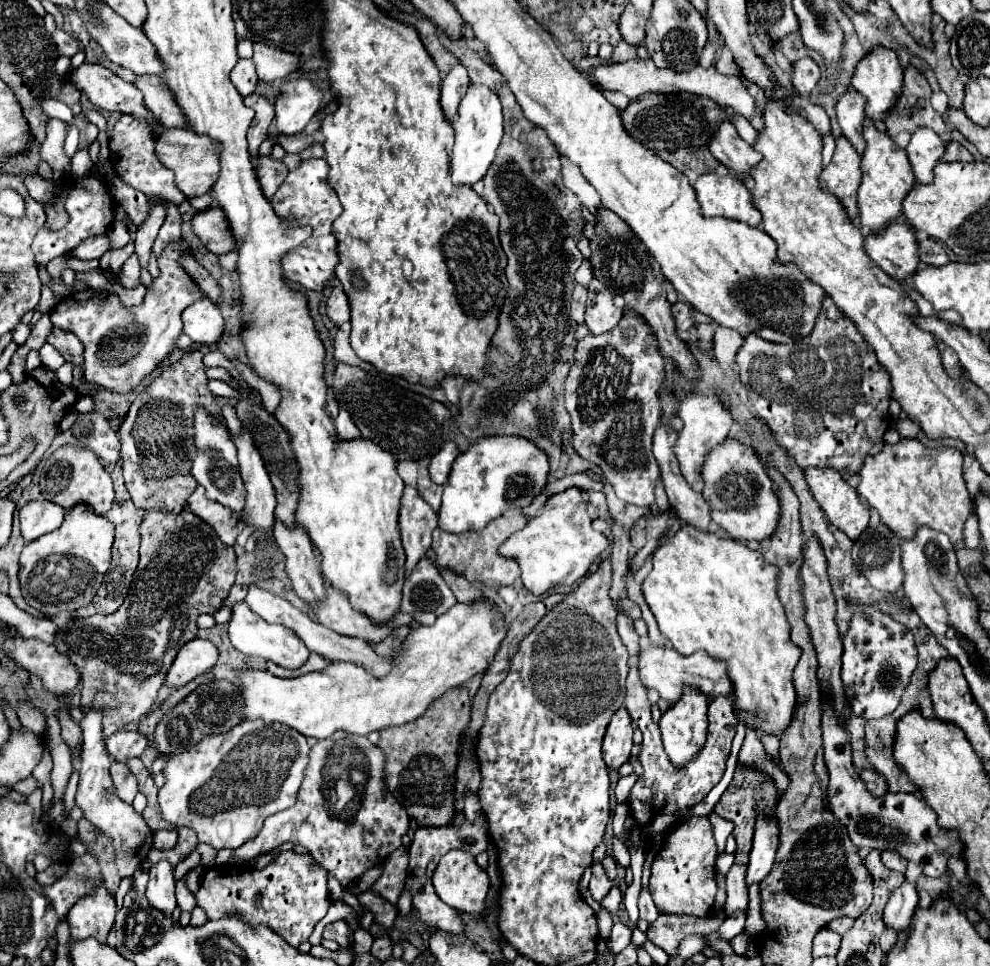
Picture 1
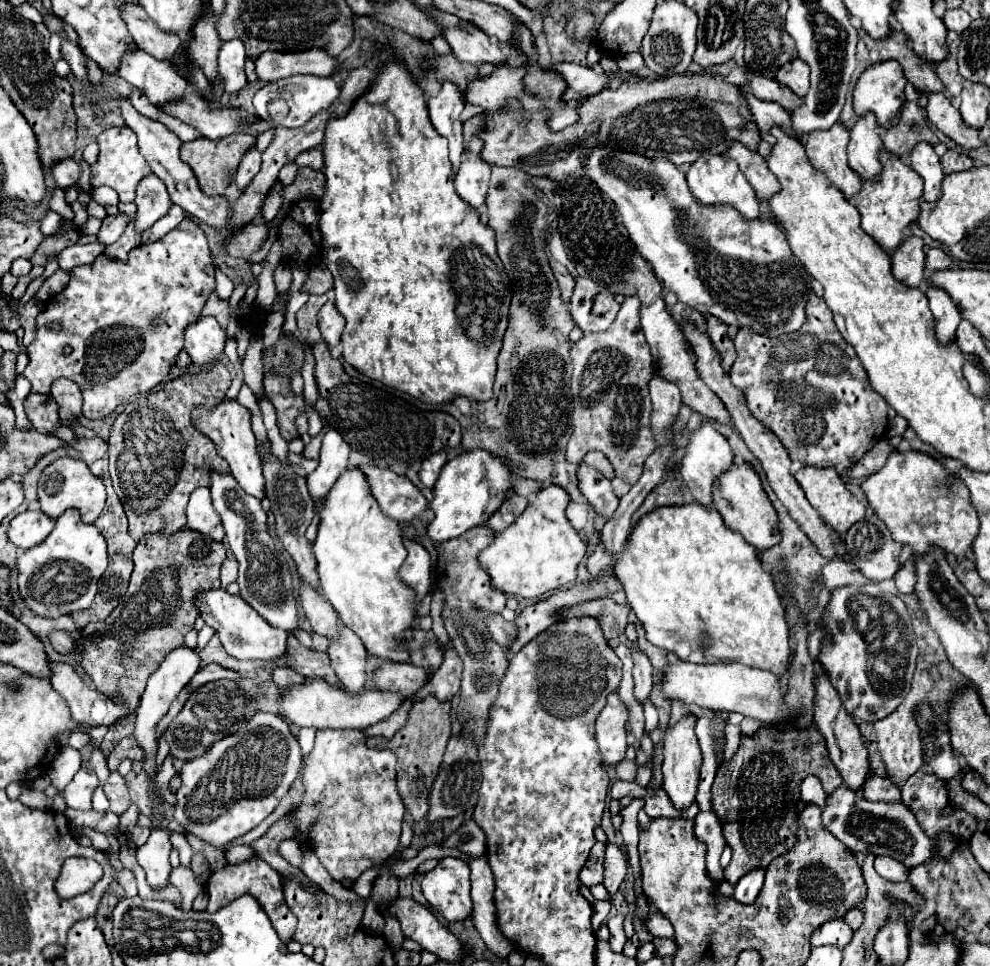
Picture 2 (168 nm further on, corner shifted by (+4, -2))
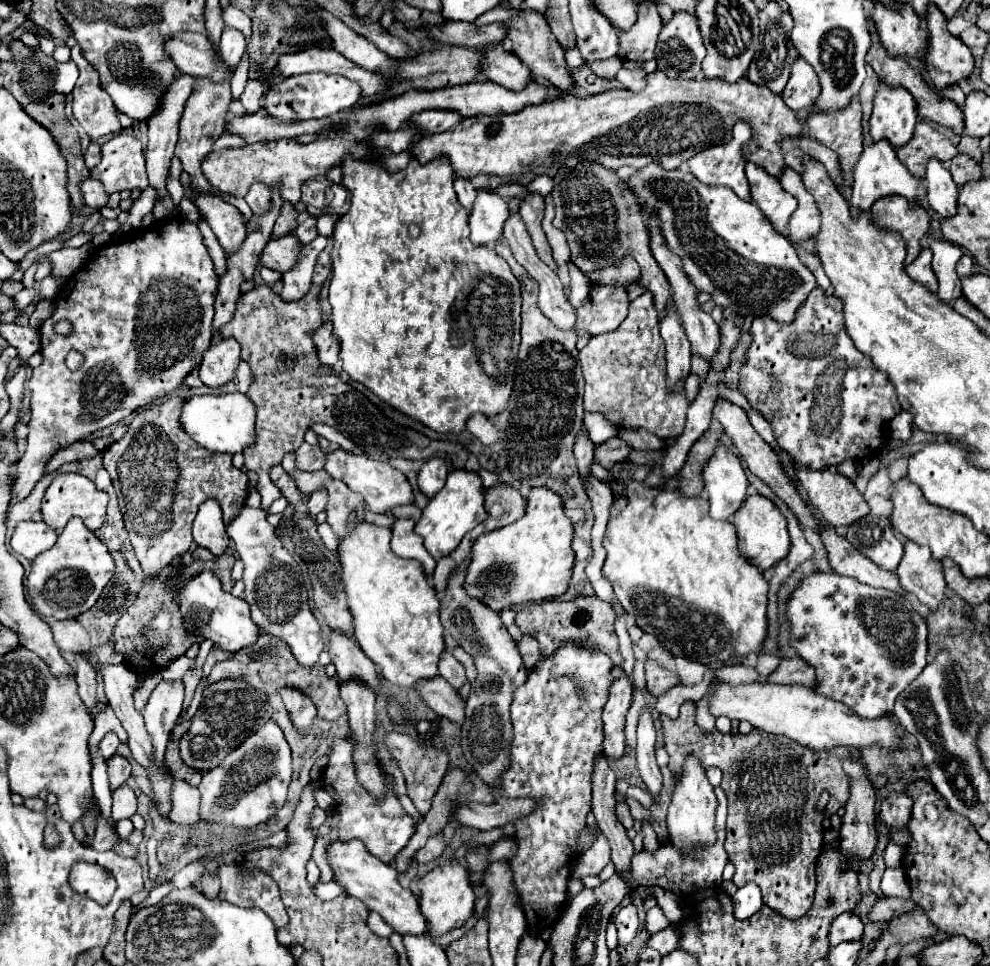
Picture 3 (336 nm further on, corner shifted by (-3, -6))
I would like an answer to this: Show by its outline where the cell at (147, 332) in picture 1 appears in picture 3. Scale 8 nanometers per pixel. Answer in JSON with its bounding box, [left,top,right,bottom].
[14,215,218,499]

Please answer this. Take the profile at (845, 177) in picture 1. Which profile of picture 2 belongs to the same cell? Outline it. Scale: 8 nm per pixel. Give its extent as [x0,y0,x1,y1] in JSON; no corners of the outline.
[807,121,861,199]

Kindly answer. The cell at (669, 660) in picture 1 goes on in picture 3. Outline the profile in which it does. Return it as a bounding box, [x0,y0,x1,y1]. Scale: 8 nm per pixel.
[706,681,900,749]

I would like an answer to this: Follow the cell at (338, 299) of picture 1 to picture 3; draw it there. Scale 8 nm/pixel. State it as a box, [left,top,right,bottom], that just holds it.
[314,321,340,367]

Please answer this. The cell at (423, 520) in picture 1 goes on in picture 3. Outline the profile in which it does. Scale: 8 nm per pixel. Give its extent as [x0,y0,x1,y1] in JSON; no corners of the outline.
[324,449,414,513]

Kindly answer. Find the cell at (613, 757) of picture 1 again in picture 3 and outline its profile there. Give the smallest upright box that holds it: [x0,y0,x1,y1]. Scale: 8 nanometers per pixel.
[602,679,632,759]

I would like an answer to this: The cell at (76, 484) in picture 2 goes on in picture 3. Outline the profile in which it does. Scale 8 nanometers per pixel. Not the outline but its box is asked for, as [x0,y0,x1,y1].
[42,473,108,531]

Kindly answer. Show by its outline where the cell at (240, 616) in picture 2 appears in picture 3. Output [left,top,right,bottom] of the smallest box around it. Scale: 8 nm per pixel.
[178,571,260,653]

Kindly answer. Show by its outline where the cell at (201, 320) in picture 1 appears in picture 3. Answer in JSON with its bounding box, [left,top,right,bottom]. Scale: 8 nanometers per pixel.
[198,339,240,387]

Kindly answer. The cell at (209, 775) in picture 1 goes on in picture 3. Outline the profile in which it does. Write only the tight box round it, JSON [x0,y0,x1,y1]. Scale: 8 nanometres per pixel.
[198,719,292,829]

